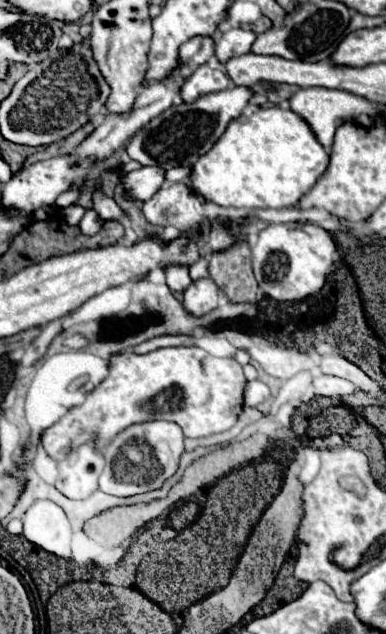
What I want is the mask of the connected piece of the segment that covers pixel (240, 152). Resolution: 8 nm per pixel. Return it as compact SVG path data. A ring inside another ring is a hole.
M289 100L280 105L267 102L263 106L248 104L241 116L231 120L223 136L213 144L213 148L203 154L191 166L189 188L195 196L205 198L211 204L237 210L257 210L257 208L289 208L299 202L299 198L317 182L329 164L329 154L317 144L311 128L289 109Z

